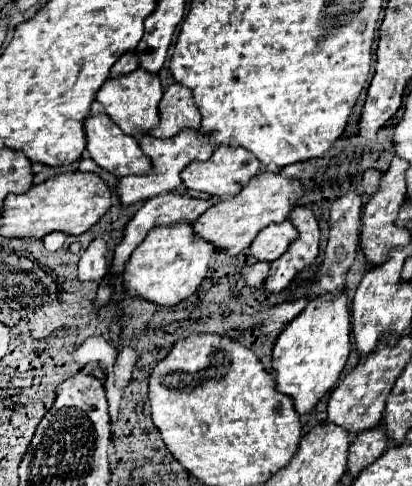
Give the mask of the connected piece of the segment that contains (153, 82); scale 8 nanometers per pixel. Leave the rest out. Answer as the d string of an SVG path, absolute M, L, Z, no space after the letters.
M136 69L128 75L108 79L100 91L96 93L96 101L102 105L102 109L110 115L110 119L126 133L132 137L142 137L148 135L150 129L154 129L156 123L160 123L160 113L158 113L158 103L162 99L162 85L158 75L148 73L144 69Z

